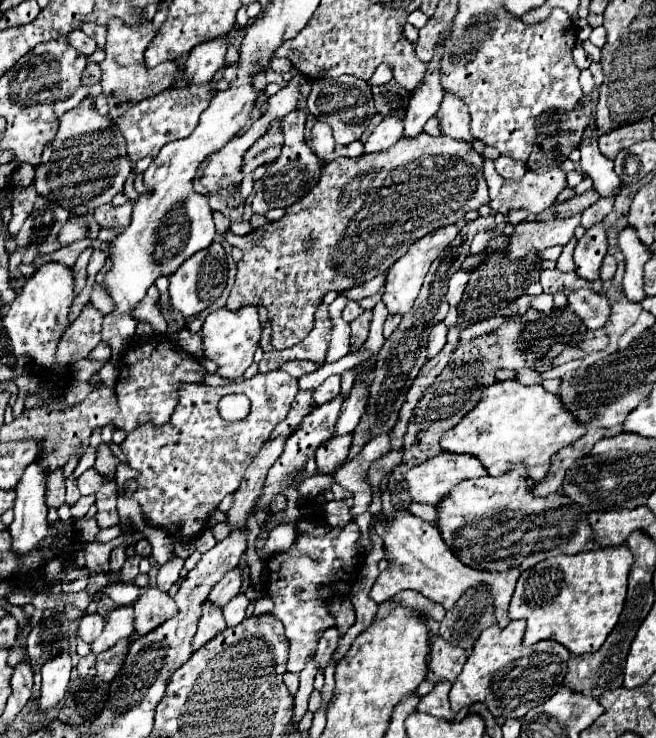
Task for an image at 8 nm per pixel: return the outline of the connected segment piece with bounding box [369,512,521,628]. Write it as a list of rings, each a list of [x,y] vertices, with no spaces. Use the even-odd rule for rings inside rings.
[[[397,512],[397,516],[387,526],[387,534],[383,536],[383,542],[385,542],[385,552],[387,552],[385,558],[393,560],[393,564],[385,572],[381,572],[377,582],[373,584],[373,590],[369,596],[373,596],[373,600],[377,604],[393,598],[401,590],[411,588],[411,590],[421,592],[429,600],[441,604],[445,610],[449,610],[467,588],[475,586],[477,582],[485,582],[493,588],[497,624],[501,628],[505,628],[511,622],[507,616],[507,608],[509,608],[517,578],[521,574],[519,570],[513,568],[507,572],[479,572],[479,570],[465,566],[463,562],[459,562],[455,558],[455,554],[451,554],[451,550],[443,542],[437,528],[433,528],[431,524],[423,522],[421,518],[417,518],[409,512]]]

